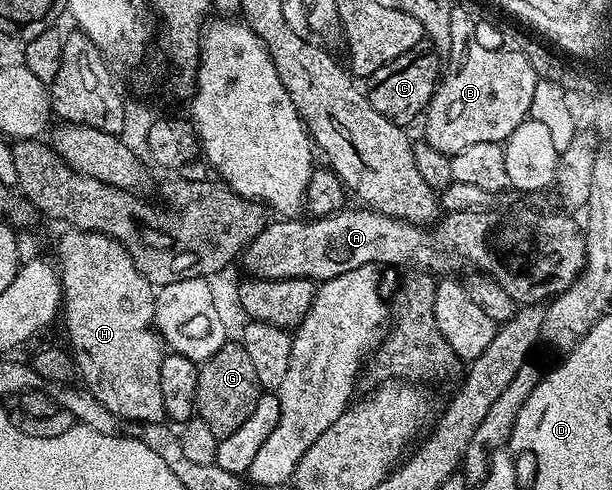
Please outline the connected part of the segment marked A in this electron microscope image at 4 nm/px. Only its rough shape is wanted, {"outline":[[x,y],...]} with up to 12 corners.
{"outline":[[347,208],[267,221],[255,278],[321,284],[352,268],[438,272],[471,258],[514,303],[586,267],[566,214],[455,210],[429,229]]}

